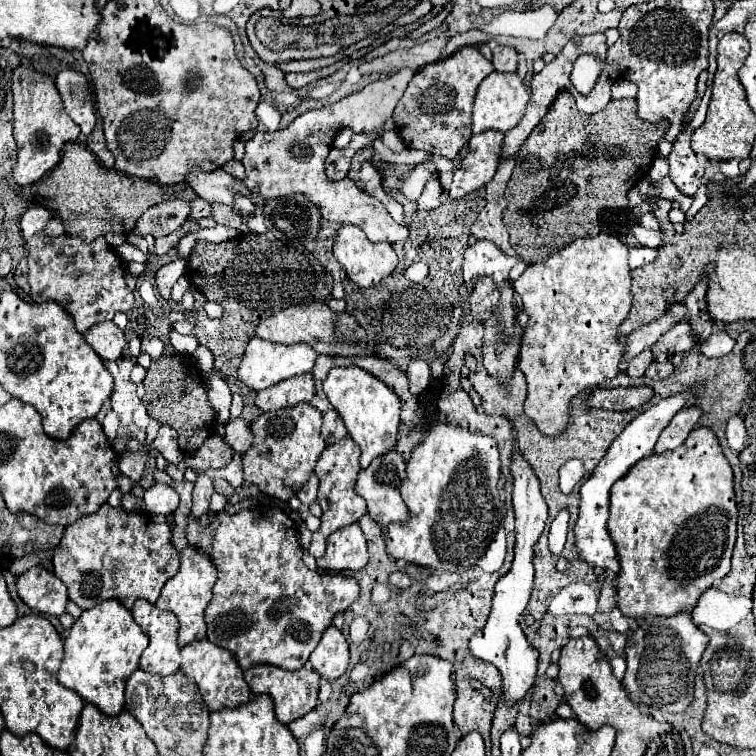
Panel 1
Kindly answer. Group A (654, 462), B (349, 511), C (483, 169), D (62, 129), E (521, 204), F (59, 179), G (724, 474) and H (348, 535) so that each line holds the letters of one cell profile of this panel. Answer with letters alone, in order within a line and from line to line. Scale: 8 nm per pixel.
A G
B
C
D
E
F
H

